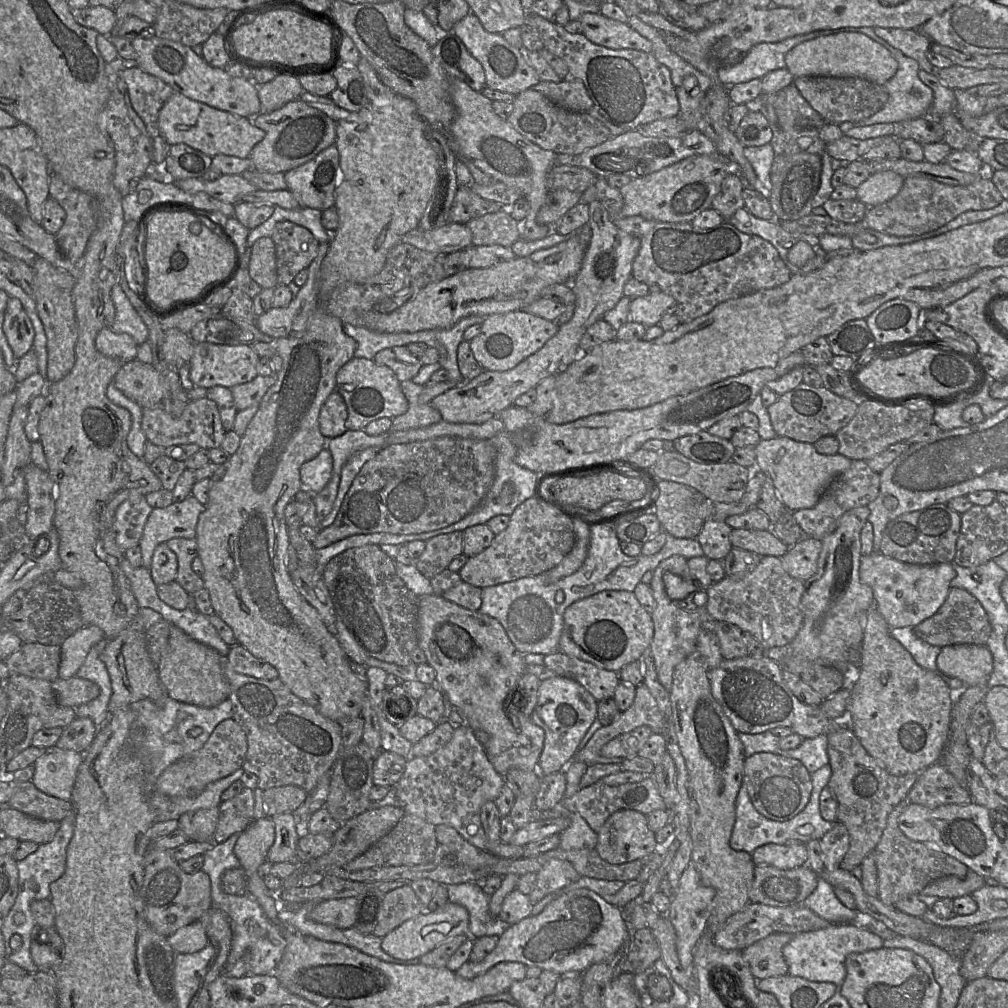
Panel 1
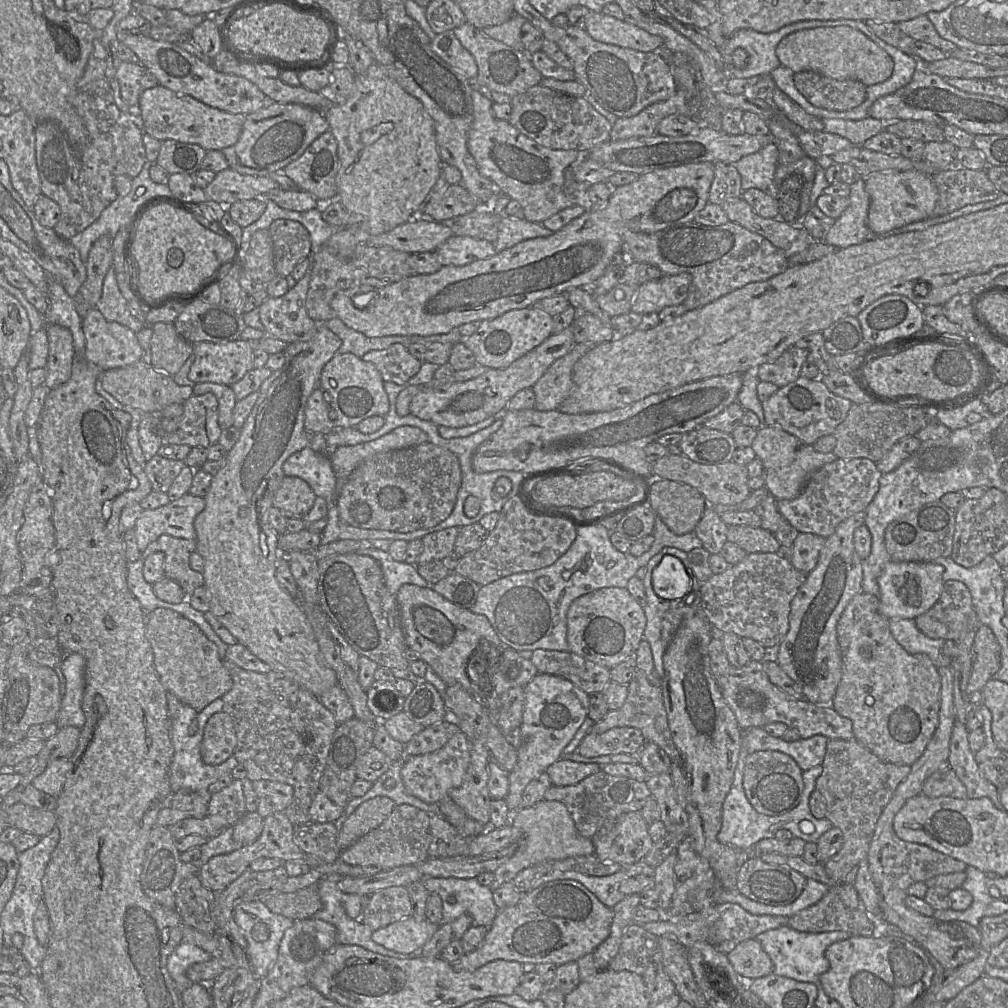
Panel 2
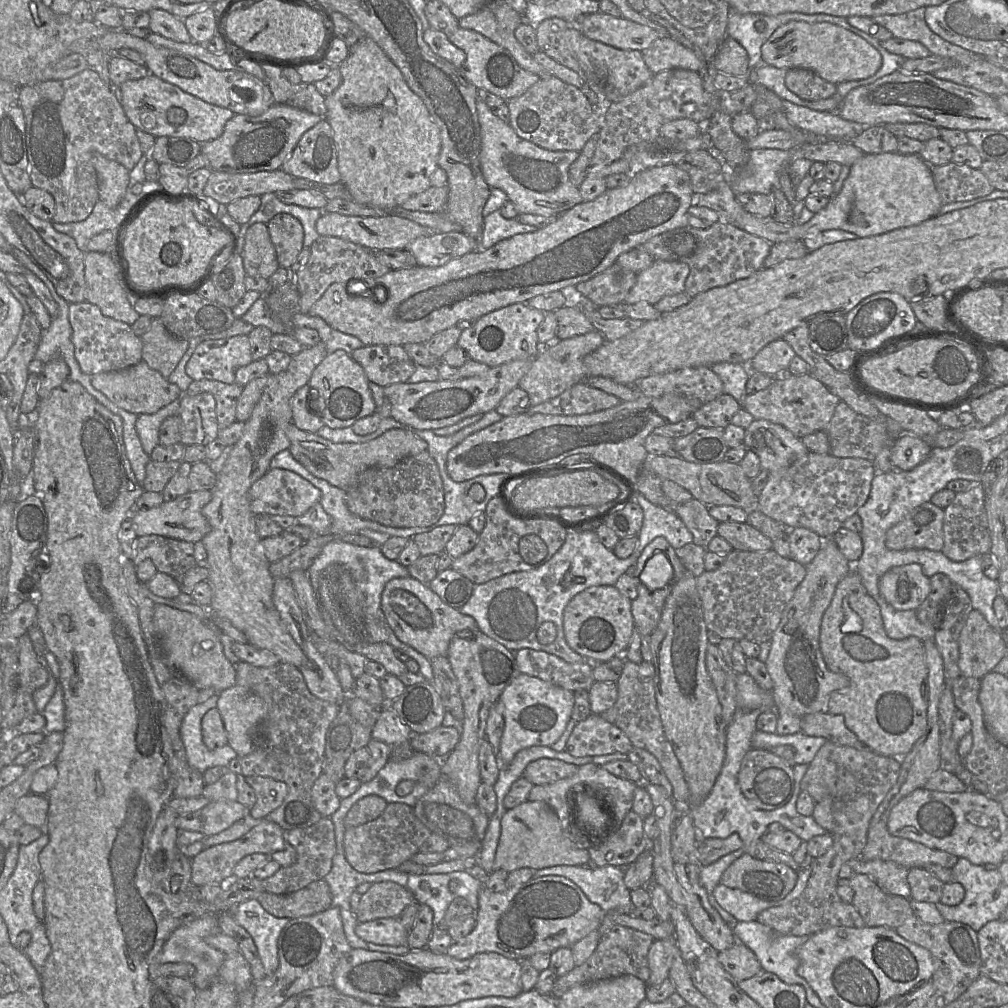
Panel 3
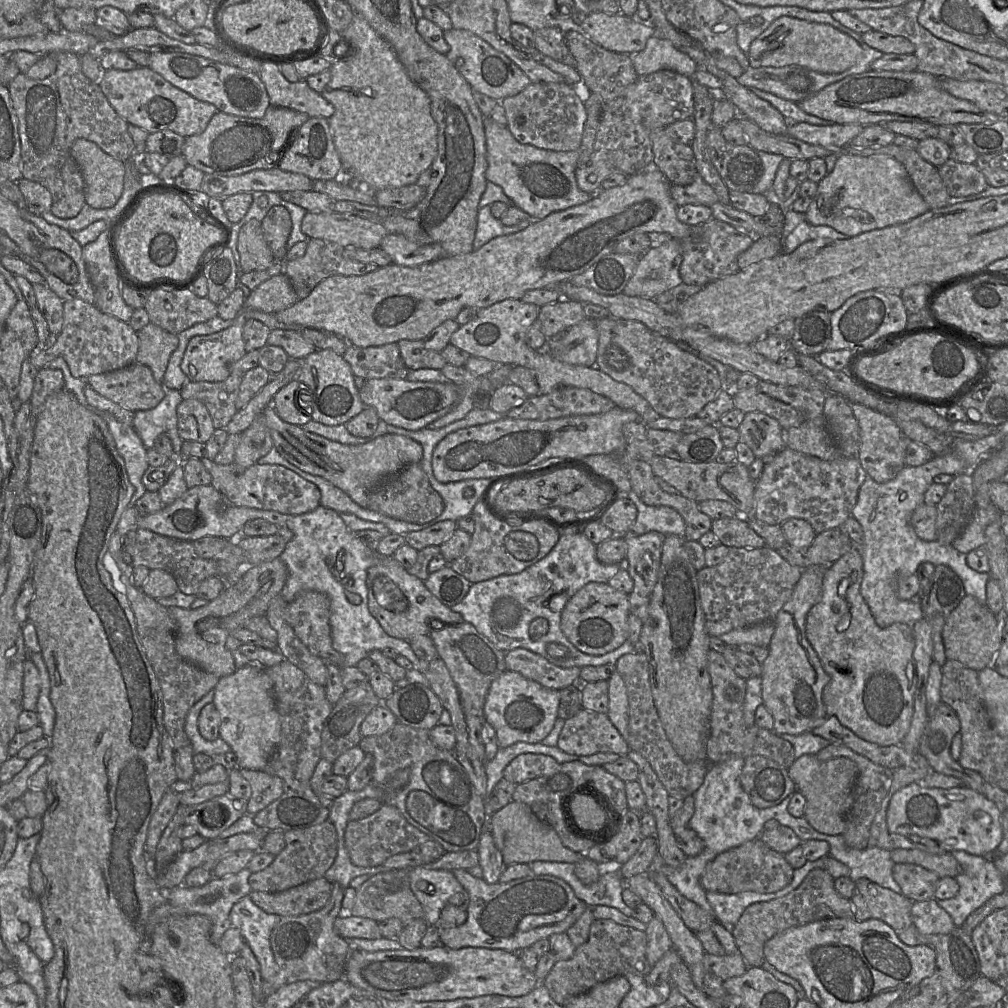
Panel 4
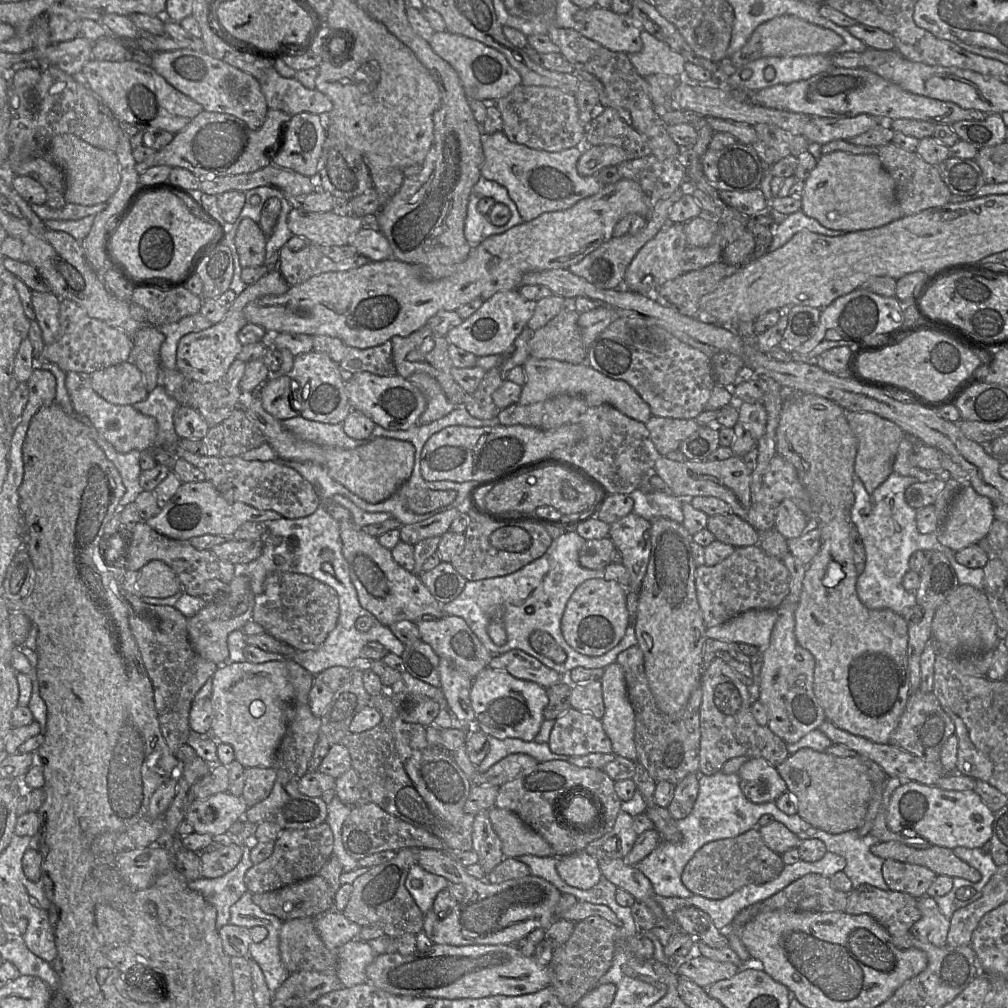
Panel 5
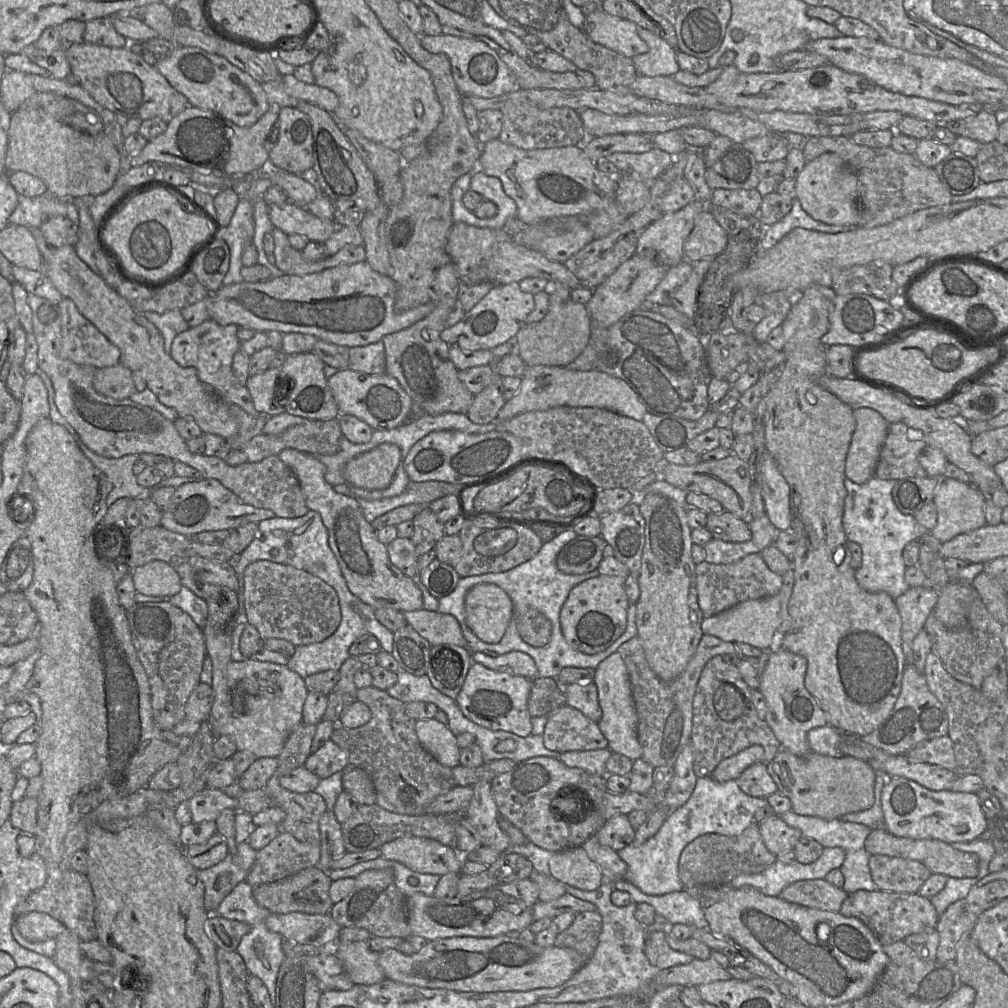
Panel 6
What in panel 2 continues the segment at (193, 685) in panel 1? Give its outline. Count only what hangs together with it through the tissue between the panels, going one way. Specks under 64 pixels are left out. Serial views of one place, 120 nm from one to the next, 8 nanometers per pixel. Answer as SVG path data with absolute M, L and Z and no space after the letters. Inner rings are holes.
M168 608L153 610L147 614L146 638L163 688L182 704L199 712L231 689L232 677L219 657L217 646L186 617Z

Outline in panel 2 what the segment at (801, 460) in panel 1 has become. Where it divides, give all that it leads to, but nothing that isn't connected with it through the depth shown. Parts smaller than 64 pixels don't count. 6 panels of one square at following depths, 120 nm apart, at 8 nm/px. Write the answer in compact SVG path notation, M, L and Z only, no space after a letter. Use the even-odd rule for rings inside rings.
M780 426L759 427L751 447L756 457L762 461L765 486L777 500L790 500L798 497L814 471L838 459L833 452L816 451L812 445L804 443Z

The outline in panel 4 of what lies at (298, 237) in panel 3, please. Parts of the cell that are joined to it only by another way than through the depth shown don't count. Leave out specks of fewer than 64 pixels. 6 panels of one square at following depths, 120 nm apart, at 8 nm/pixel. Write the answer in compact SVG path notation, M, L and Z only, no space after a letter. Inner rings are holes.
M281 205L272 206L261 221L261 226L274 258L286 261L287 240L292 229L288 210Z

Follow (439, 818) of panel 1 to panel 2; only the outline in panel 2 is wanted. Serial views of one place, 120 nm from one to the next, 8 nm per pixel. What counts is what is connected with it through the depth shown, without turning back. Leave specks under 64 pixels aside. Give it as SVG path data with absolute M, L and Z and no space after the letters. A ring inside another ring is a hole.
M459 730L441 749L424 755L407 757L401 771L406 792L426 803L437 804L463 783L471 760L472 743Z

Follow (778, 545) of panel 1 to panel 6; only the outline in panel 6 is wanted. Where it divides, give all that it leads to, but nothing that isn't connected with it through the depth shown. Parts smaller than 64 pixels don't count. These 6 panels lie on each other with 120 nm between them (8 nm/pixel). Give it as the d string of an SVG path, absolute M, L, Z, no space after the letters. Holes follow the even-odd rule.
M728 511L707 514L705 528L713 538L726 542L746 542L752 537L751 530L745 520Z

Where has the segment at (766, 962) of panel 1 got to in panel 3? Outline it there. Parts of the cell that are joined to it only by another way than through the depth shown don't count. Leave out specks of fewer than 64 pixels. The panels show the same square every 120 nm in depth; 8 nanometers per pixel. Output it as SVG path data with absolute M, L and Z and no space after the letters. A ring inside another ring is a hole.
M740 941L730 948L719 951L718 960L738 982L763 971L755 953Z

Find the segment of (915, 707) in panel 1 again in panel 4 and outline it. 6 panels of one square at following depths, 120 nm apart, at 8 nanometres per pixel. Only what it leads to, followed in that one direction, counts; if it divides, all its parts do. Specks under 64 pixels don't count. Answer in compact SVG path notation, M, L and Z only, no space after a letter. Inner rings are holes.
M853 545L839 559L826 567L820 600L809 610L806 616L805 633L815 650L822 668L830 676L823 689L822 701L827 716L835 716L839 722L858 737L880 746L902 745L907 734L914 706L917 675L913 660L915 639L911 626L894 623L888 627L879 627L860 593L863 578L862 557ZM845 614L850 614L850 624L844 631L838 631L837 625Z

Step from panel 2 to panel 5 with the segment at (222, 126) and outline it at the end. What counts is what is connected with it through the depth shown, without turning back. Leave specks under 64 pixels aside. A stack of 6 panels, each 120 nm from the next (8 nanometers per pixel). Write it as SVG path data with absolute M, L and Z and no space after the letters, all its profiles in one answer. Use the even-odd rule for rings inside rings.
M91 59L81 72L86 78L86 85L110 109L113 116L139 130L161 128L177 134L204 110L202 105L174 88L151 66L134 60L111 62Z

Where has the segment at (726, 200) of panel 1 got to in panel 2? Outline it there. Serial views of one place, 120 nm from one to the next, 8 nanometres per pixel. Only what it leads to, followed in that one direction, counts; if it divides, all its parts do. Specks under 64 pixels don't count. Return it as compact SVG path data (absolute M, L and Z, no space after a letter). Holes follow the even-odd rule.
M714 163L714 178L708 195L708 202L720 205L728 199L741 197L741 177L733 164Z

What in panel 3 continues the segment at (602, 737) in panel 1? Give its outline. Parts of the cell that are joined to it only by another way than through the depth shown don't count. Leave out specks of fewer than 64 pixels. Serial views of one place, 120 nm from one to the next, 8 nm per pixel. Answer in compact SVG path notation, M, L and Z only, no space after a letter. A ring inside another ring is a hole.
M625 660L622 673L616 682L618 697L612 707L601 713L601 717L621 729L635 748L641 748L656 757L667 779L672 785L672 798L679 805L687 805L690 792L683 769L667 739L660 714L654 686L655 669L652 662L635 663Z

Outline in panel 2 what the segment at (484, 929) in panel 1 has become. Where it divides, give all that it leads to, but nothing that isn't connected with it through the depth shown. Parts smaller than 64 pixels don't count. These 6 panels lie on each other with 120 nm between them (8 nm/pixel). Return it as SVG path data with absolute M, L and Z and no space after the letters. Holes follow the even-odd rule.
M432 878L422 880L430 894L438 894L443 901L443 923L453 921L463 914L473 918L473 925L490 927L499 909L493 900L493 891L490 887L481 885L476 878Z

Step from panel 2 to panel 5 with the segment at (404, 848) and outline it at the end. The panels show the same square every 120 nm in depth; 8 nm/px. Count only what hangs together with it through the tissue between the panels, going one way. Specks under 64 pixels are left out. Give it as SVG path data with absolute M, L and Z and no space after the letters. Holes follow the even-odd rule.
M362 799L361 803L353 806L350 815L343 823L342 839L347 853L355 860L382 851L397 852L404 848L447 850L447 846L442 839L387 813L368 799Z

